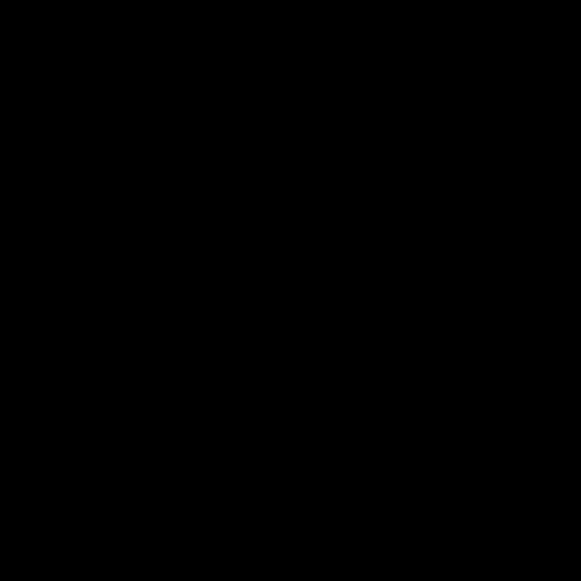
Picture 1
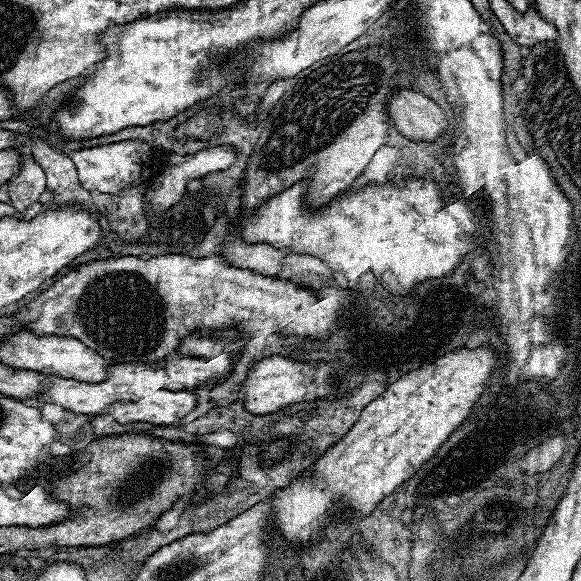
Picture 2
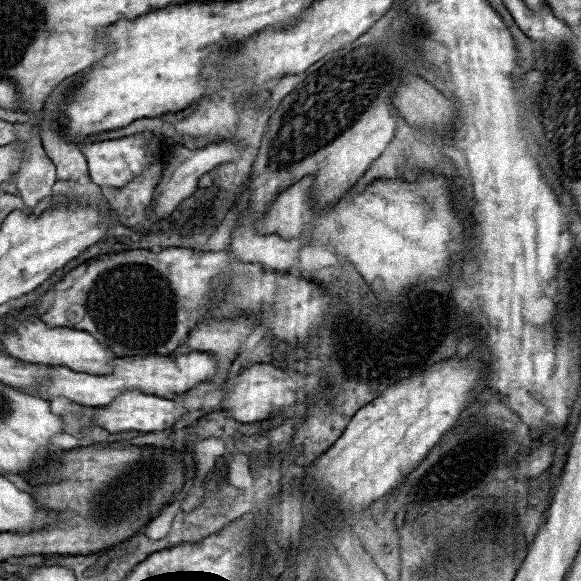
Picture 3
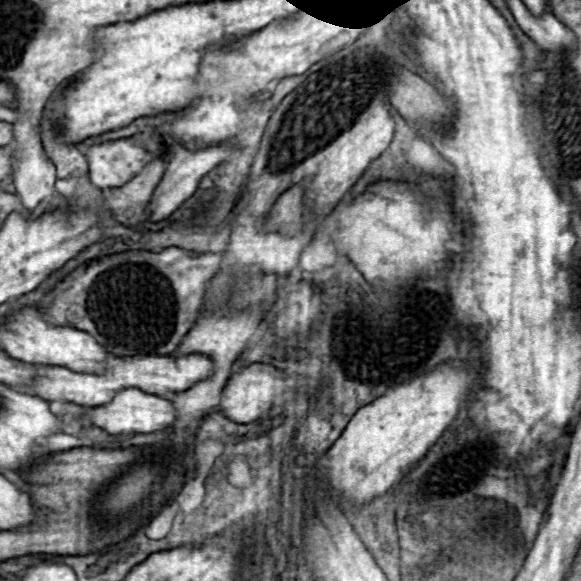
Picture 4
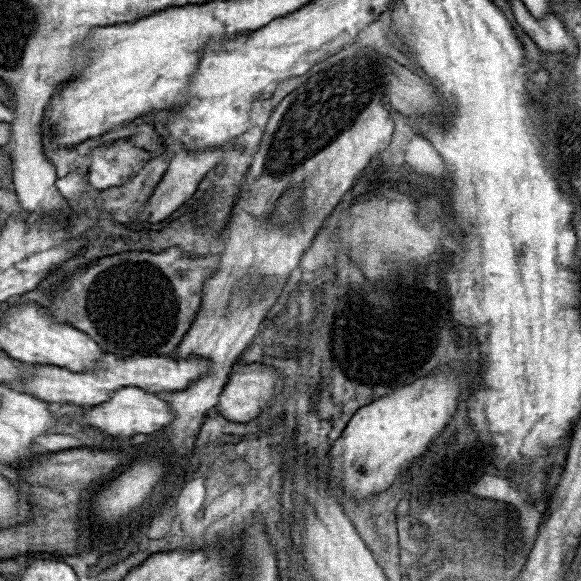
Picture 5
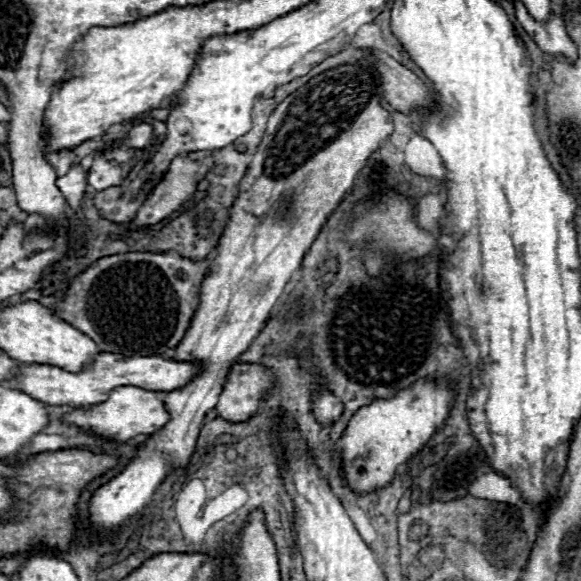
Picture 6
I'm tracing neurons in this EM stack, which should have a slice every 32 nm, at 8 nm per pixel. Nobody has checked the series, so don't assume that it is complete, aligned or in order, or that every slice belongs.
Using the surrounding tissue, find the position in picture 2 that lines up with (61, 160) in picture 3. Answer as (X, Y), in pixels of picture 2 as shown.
(51, 167)

